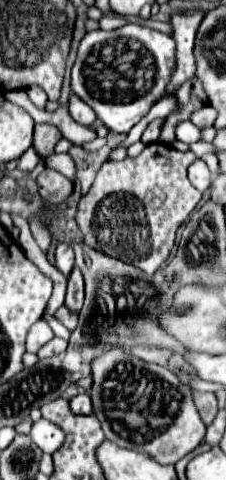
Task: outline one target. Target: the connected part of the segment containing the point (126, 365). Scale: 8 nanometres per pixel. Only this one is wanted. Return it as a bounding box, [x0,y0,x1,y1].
[93,348,205,464]

